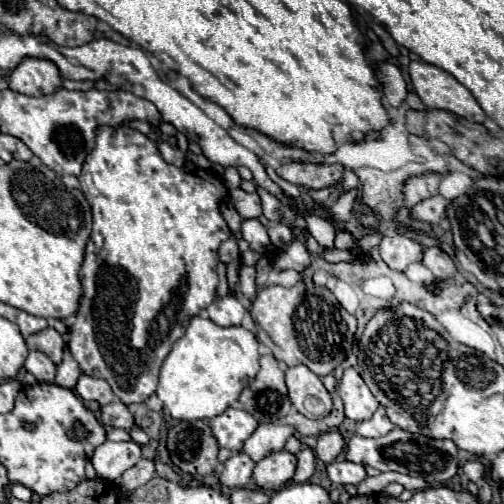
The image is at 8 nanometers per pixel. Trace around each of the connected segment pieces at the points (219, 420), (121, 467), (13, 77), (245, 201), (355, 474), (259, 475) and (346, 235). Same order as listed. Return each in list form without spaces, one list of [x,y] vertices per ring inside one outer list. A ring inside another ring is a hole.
[[[228,408],[220,416],[212,418],[208,422],[208,426],[220,448],[242,450],[244,440],[250,438],[252,432],[258,428],[258,420],[244,410]]]
[[[104,442],[94,450],[92,464],[100,480],[116,480],[128,468],[132,468],[142,458],[140,446],[136,442]]]
[[[24,58],[10,74],[10,88],[26,96],[54,94],[62,88],[62,78],[50,60]]]
[[[236,188],[228,194],[228,200],[234,204],[234,208],[238,210],[242,220],[262,216],[262,202],[260,202],[258,194],[248,194],[242,188]]]
[[[342,460],[342,462],[330,462],[328,464],[328,478],[334,484],[354,484],[354,486],[358,486],[362,480],[368,478],[368,474],[366,474],[366,468],[362,464]]]
[[[284,450],[274,452],[274,454],[266,456],[264,460],[256,462],[252,480],[258,488],[262,488],[266,492],[276,492],[292,478],[294,468],[296,468],[296,456],[294,454],[288,454]]]
[[[340,230],[336,234],[336,248],[338,250],[352,250],[352,248],[356,248],[356,244],[358,244],[358,240],[348,230]]]

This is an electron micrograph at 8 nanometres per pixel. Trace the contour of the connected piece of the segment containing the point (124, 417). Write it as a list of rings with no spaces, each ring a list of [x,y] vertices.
[[[114,400],[112,404],[106,404],[102,406],[102,412],[100,412],[100,422],[104,426],[112,426],[112,428],[122,428],[122,430],[128,430],[134,426],[134,418],[128,410],[128,406],[120,404],[120,400]]]

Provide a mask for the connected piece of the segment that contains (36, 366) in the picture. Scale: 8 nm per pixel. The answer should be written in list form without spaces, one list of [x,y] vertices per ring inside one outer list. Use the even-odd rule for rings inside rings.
[[[30,350],[28,358],[24,362],[24,368],[28,372],[32,372],[38,382],[54,382],[56,366],[54,366],[54,362],[46,354],[42,354],[38,350]]]

